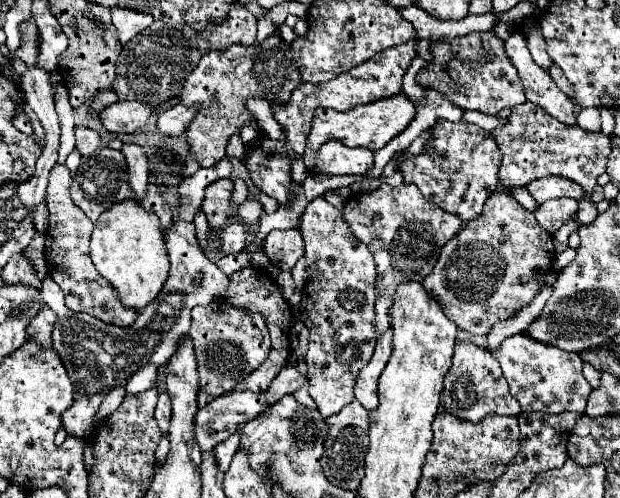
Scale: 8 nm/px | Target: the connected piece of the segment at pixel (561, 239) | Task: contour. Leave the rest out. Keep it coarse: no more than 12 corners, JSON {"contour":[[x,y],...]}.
{"contour":[[574,221],[565,222],[552,235],[556,253],[568,248],[571,232],[581,225]]}

